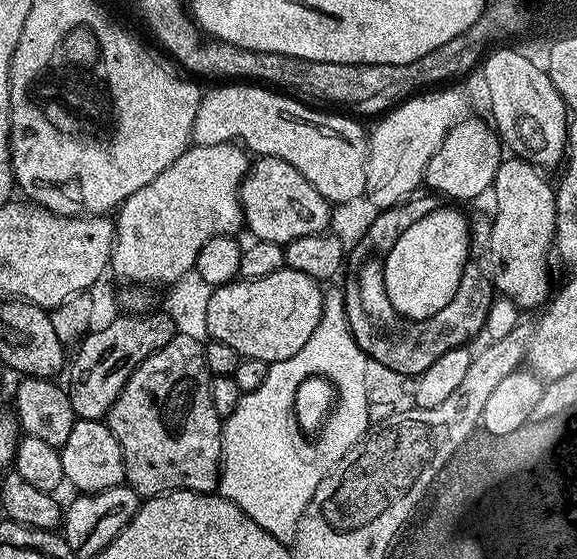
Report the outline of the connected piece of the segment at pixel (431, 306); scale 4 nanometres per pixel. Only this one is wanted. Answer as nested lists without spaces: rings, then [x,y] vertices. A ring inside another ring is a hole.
[[[445,208],[424,215],[422,220],[405,229],[388,256],[391,259],[385,268],[384,285],[390,286],[390,298],[394,298],[394,306],[398,306],[398,310],[406,310],[406,314],[414,314],[414,318],[431,314],[460,289],[458,277],[465,272],[466,261],[471,261],[467,215]]]

